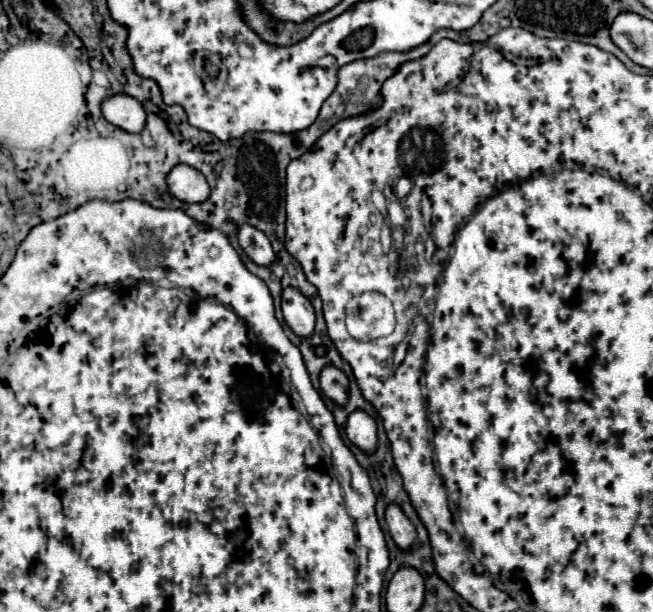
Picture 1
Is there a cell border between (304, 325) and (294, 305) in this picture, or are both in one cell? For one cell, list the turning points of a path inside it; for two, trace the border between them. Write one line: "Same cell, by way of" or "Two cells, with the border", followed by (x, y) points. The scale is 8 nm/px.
Same cell, by way of (302, 315)

